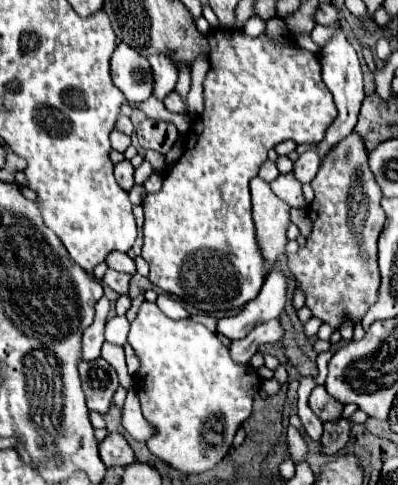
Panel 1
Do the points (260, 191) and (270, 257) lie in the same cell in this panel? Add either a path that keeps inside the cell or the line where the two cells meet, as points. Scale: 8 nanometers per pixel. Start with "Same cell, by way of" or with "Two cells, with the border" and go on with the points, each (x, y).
Same cell, by way of (270, 224)

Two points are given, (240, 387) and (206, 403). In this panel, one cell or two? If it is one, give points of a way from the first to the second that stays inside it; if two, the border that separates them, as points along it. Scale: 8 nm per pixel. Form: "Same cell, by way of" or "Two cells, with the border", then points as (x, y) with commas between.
Same cell, by way of (223, 391)

